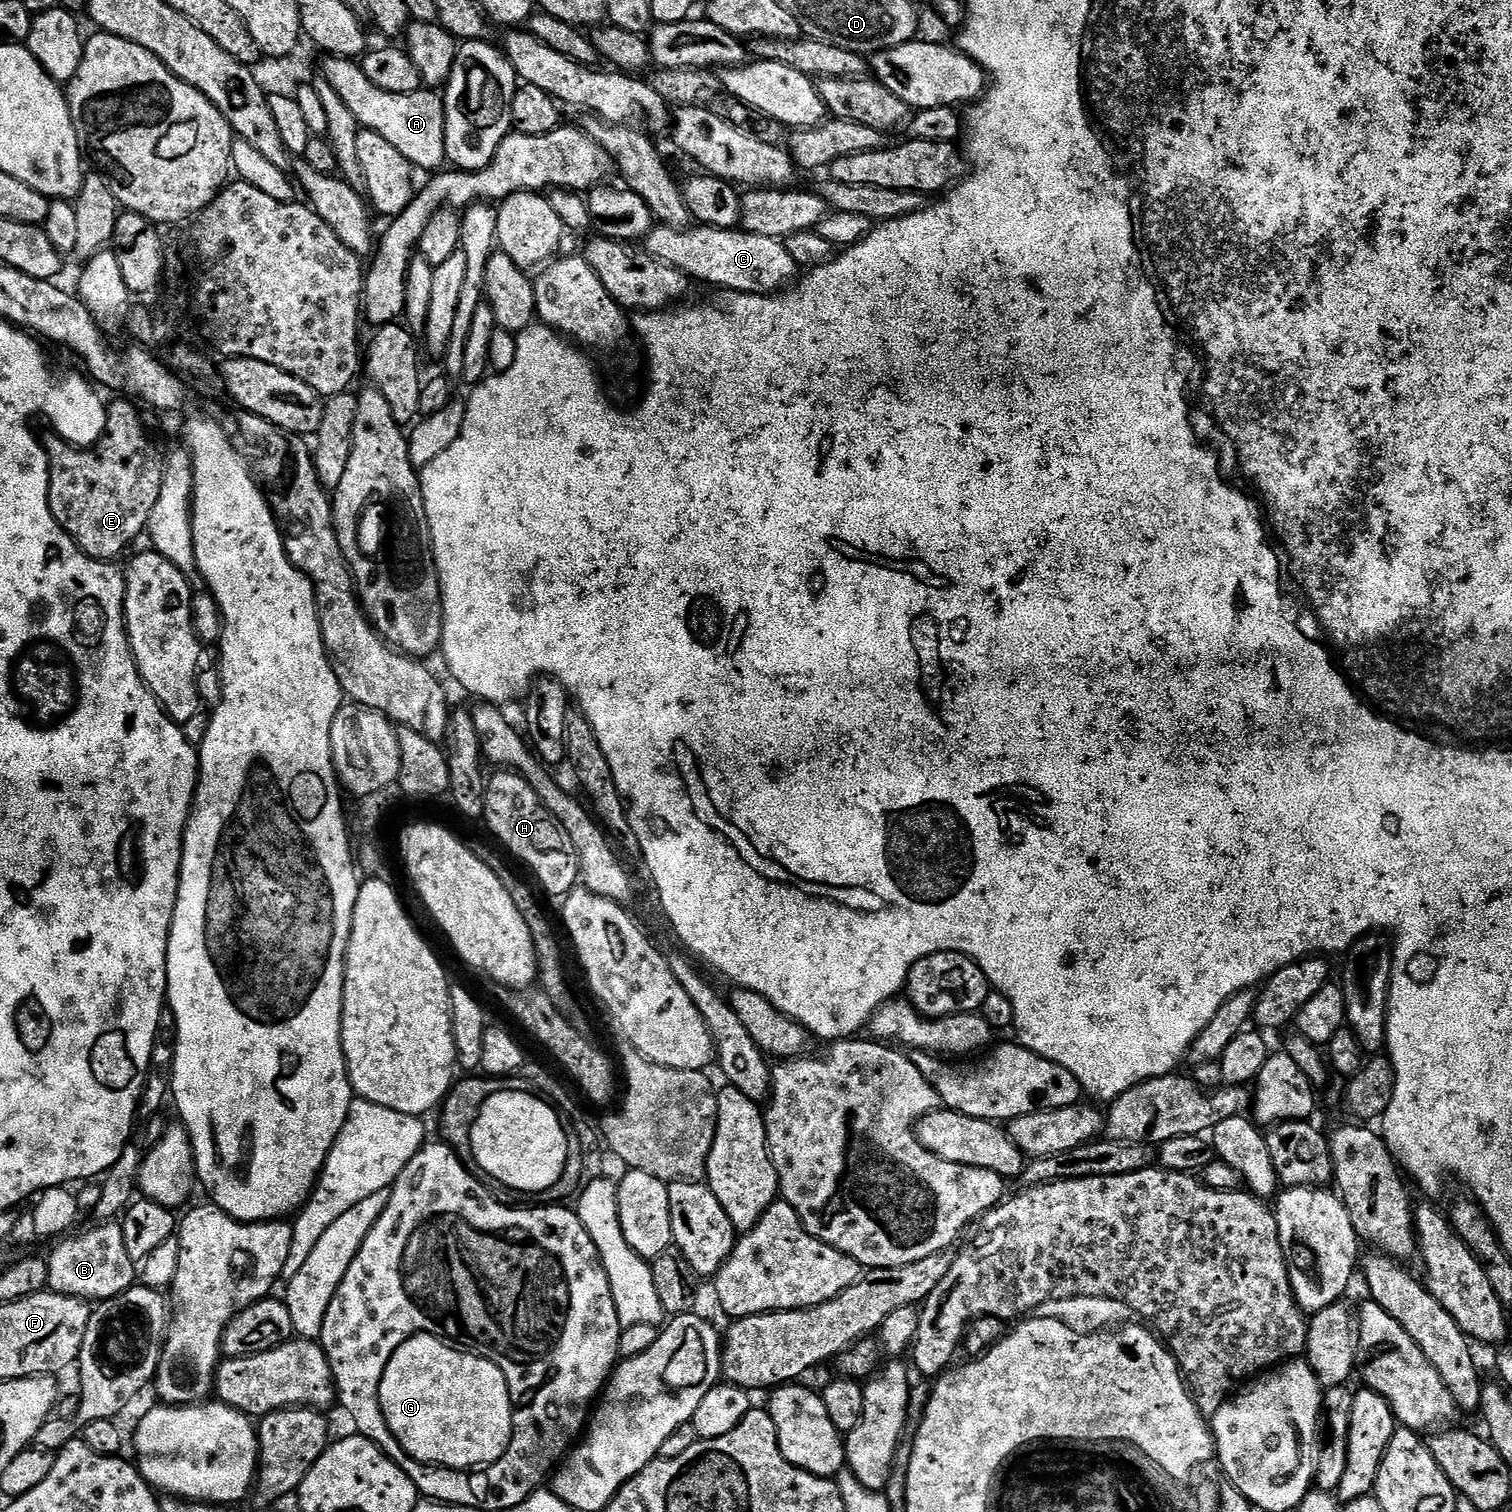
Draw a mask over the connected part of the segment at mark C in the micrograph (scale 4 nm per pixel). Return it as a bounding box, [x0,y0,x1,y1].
[646,227,798,296]

